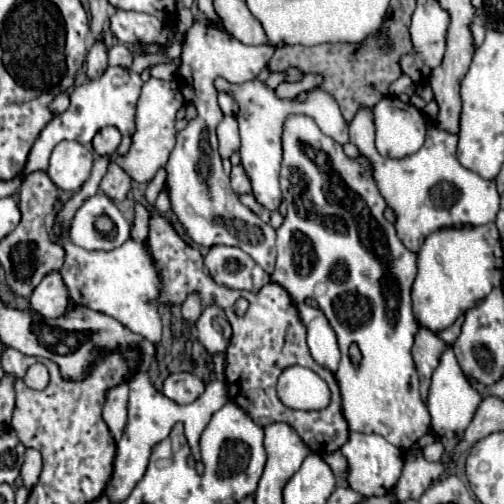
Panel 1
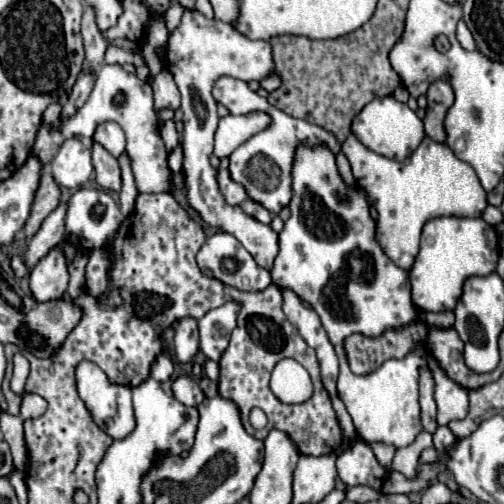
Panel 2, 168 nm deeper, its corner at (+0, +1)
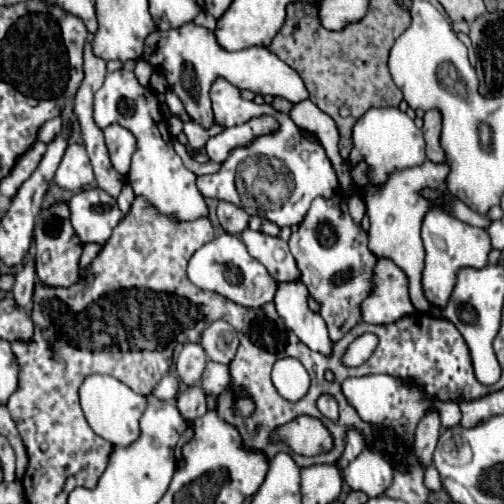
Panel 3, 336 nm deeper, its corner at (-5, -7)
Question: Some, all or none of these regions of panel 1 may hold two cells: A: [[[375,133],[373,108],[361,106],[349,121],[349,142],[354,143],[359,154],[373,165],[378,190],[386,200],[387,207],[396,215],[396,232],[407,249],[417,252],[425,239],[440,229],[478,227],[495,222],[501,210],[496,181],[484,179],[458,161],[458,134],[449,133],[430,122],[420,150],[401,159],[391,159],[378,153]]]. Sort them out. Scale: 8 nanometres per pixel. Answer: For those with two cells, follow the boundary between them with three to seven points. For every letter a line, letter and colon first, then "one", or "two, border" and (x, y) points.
A: one

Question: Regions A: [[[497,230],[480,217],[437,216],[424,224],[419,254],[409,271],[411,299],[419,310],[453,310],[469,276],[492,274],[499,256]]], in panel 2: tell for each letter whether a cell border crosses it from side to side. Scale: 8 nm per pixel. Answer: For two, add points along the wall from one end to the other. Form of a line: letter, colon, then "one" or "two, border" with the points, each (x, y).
A: one

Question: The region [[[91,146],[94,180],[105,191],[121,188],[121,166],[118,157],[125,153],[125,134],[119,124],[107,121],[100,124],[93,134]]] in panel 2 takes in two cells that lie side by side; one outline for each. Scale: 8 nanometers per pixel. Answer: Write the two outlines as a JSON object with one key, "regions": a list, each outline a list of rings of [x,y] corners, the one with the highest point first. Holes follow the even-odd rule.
{"regions":[[[[107,121],[100,124],[93,134],[92,141],[101,144],[114,158],[118,159],[119,156],[125,153],[125,134],[116,122]]],[[[92,142],[91,157],[95,182],[105,191],[115,190],[115,192],[119,192],[121,188],[121,166],[118,159],[114,158],[98,142]]]]}

